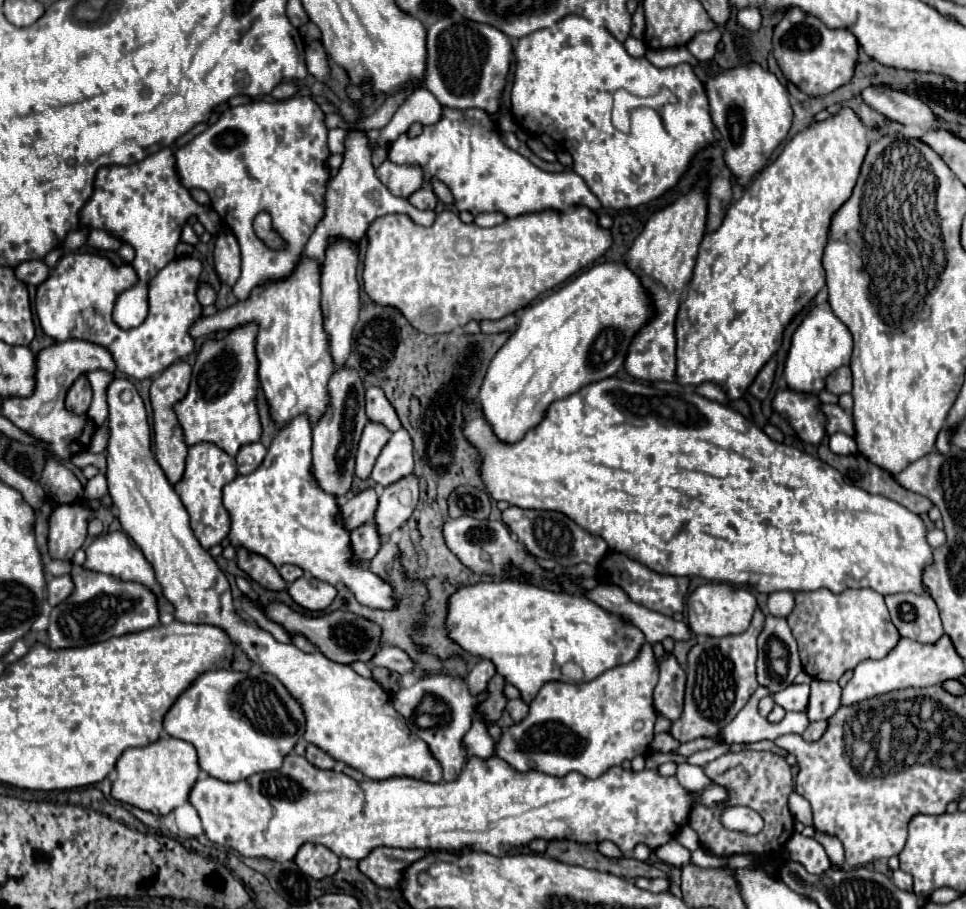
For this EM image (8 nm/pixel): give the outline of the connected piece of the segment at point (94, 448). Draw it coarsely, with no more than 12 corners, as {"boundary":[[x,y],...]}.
{"boundary":[[101,426],[89,446],[89,452],[99,454],[107,448],[107,426]]}

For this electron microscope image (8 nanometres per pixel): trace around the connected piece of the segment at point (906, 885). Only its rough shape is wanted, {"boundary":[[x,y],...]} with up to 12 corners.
{"boundary":[[903,870],[893,872],[893,882],[901,890],[911,890],[911,874]]}

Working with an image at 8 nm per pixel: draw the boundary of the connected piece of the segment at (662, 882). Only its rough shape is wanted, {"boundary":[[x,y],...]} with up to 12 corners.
{"boundary":[[639,878],[639,888],[649,892],[667,892],[671,878]]}

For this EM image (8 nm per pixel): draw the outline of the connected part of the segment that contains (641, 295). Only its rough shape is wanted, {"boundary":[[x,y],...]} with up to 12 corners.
{"boundary":[[625,262],[525,308],[479,404],[517,442],[655,318]]}

